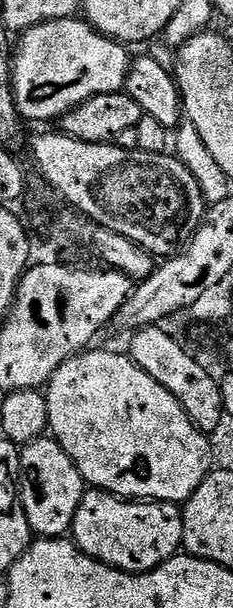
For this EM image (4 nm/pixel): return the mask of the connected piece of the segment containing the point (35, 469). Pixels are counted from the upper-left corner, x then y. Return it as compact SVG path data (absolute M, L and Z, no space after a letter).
M50 435L35 437L21 446L18 487L31 534L42 539L65 538L73 530L80 499L88 491L86 481L76 463L72 463L68 451Z

